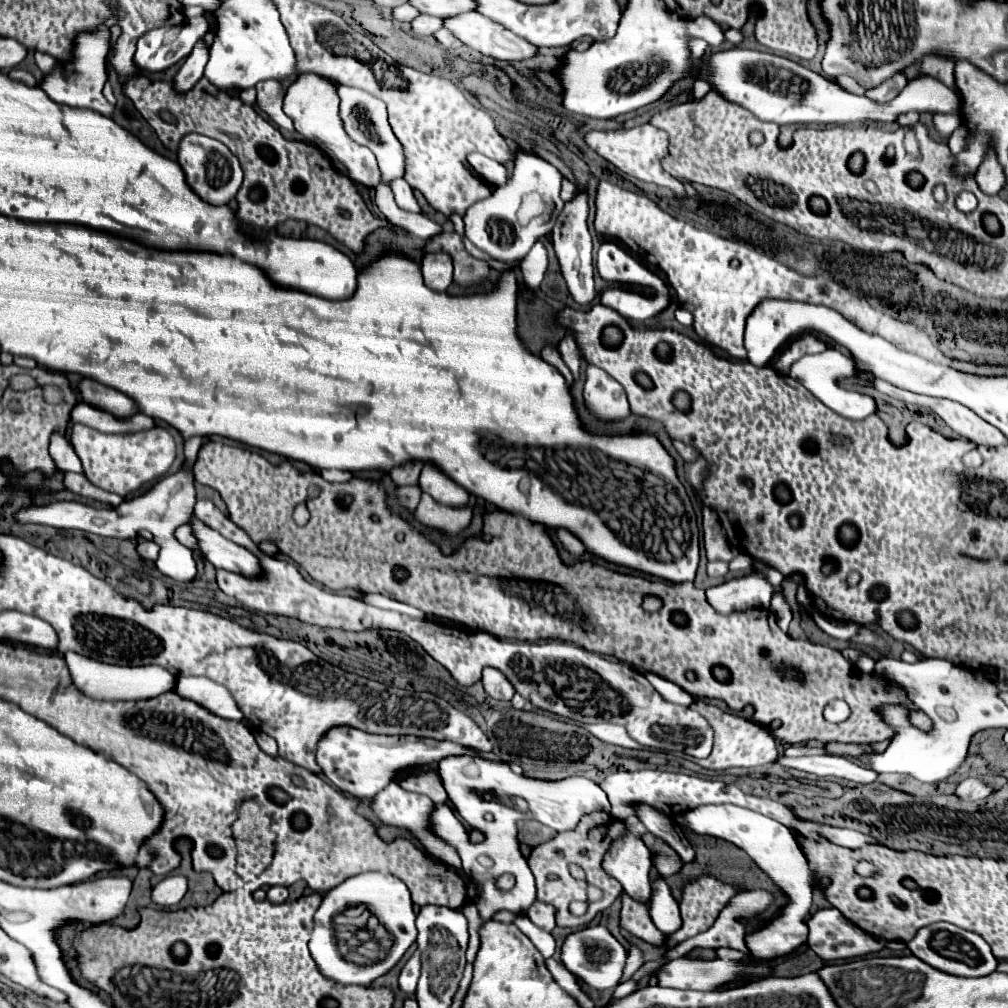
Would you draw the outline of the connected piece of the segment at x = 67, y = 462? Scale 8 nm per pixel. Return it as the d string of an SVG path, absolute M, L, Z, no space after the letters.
M60 434L52 436L50 456L52 456L58 470L62 470L62 472L82 472L80 458L76 456L76 452L74 452L74 448L68 442L66 436L60 436Z

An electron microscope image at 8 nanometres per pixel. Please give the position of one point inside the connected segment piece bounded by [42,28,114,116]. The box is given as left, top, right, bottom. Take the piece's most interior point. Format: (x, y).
(79, 84)

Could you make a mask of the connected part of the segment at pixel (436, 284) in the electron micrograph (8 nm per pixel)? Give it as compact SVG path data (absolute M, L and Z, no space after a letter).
M430 252L422 258L422 274L428 288L446 292L452 284L452 258L448 252Z

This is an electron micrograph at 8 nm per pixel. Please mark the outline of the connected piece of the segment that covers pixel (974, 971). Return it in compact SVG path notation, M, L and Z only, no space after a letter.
M936 922L920 928L918 934L908 942L908 950L922 962L930 964L932 968L938 968L940 972L950 972L952 976L966 976L966 978L988 976L998 966L998 960L992 956L990 946L986 944L984 938L948 922Z

